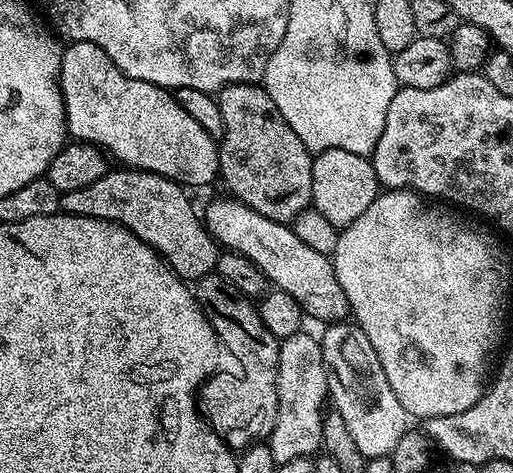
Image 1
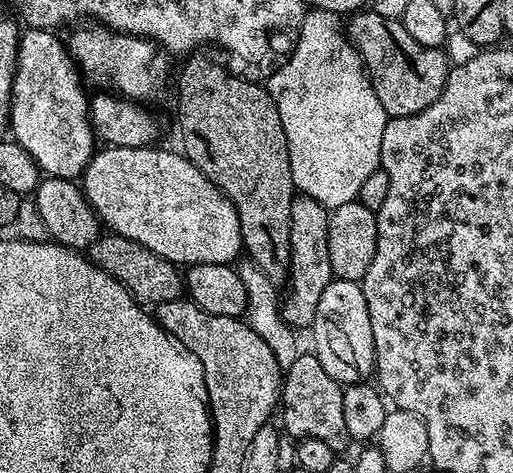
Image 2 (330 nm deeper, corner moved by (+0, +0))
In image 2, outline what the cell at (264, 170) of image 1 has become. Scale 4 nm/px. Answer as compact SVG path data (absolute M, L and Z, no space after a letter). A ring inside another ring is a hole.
M297 195L290 206L290 285L292 293L283 297L280 305L281 318L293 330L311 329L318 314L318 302L326 286L334 279L330 266L330 242L328 241L329 209L323 208L314 198Z

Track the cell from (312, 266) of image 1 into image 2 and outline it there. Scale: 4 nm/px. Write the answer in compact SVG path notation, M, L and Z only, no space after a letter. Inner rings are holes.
M104 146L93 155L92 161L84 168L82 177L82 187L84 189L84 197L92 203L92 208L99 216L101 223L105 229L111 230L115 235L125 236L134 242L138 242L142 246L146 246L150 250L154 250L154 254L158 254L162 258L166 258L170 263L177 266L191 266L194 264L232 264L236 259L235 256L242 252L240 242L240 223L238 222L238 214L234 210L234 206L230 202L230 198L226 198L226 194L214 182L210 182L210 178L206 178L206 174L202 174L202 170L198 170L198 166L194 166L188 157L179 151L167 152L161 146L145 146L143 148L113 148Z

